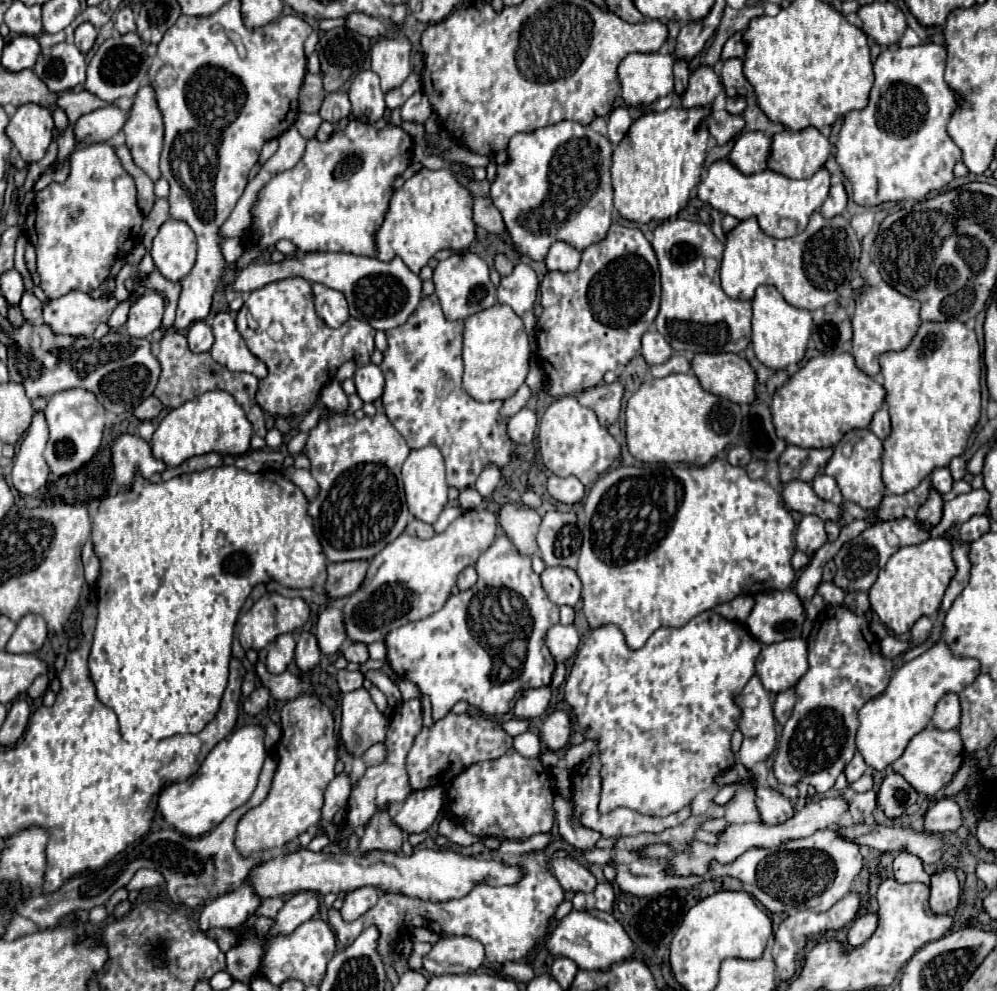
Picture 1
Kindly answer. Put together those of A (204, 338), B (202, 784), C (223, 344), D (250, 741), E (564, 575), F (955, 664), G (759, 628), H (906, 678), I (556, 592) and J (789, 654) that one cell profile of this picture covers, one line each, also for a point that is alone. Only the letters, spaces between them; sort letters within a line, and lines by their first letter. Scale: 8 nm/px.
A
B D
C
E I
F H
G
J

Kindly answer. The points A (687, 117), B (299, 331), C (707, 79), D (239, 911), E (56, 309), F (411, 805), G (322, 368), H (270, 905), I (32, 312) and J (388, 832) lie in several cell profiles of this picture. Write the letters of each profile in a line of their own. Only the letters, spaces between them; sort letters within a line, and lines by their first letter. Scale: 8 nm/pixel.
A
B G
C
D
E
F
H
I
J

